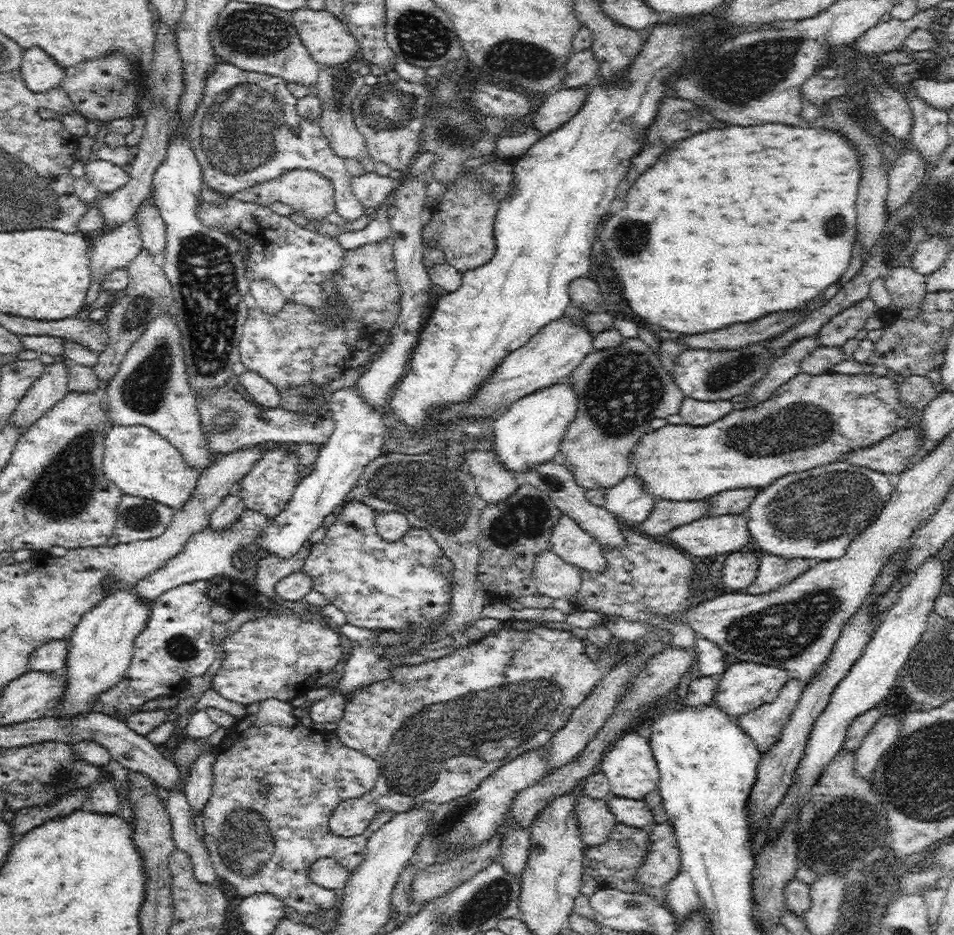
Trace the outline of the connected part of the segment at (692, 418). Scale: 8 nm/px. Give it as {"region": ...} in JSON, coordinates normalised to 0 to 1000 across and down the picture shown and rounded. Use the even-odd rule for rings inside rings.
{"region":[[[719,425],[713,434],[712,445],[715,446],[716,452],[723,456],[741,456],[765,443],[768,434],[766,428],[736,430]]]}

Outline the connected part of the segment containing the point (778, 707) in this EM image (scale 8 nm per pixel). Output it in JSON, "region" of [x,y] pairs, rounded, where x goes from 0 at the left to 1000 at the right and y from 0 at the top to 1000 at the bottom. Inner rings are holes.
{"region":[[[829,722],[824,733],[817,738],[811,751],[799,753],[792,759],[774,766],[777,780],[787,788],[798,805],[805,804],[816,794],[843,737],[844,730]]]}

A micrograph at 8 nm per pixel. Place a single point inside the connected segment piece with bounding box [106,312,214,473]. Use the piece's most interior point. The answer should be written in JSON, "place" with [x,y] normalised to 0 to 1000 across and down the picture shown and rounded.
{"place":[158,414]}

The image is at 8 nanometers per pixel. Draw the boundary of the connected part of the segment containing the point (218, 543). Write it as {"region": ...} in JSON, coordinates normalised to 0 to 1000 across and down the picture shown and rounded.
{"region":[[[257,543],[256,548],[242,560],[243,563],[239,567],[235,567],[235,569],[227,569],[216,563],[212,569],[205,569],[203,573],[199,573],[194,587],[188,594],[181,595],[166,610],[146,620],[139,627],[143,636],[147,641],[151,641],[151,643],[161,644],[166,637],[183,627],[208,620],[220,620],[226,615],[239,615],[241,618],[249,618],[259,625],[267,627],[268,621],[253,612],[251,605],[246,603],[246,594],[251,589],[255,589],[255,587],[266,587],[266,580],[274,575],[279,565],[284,563],[283,558],[285,558],[285,555],[277,553],[277,550]]]}

